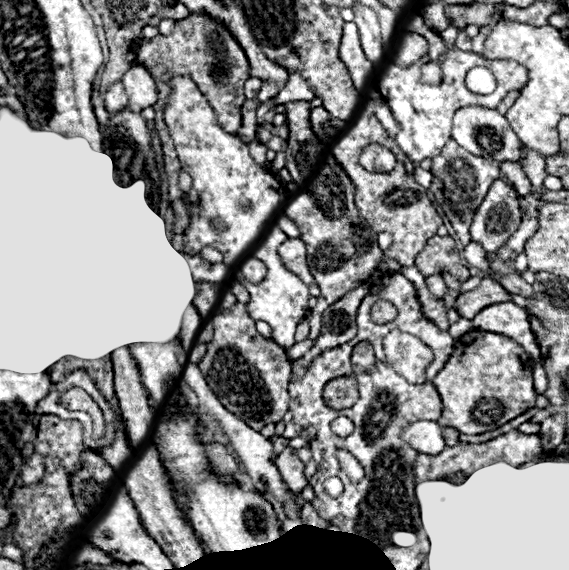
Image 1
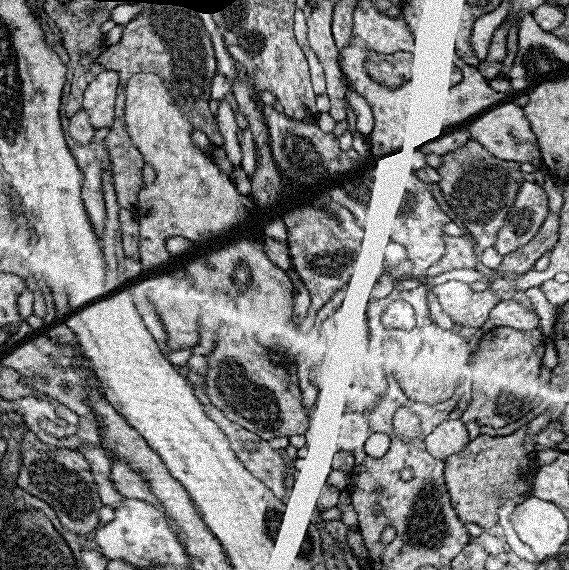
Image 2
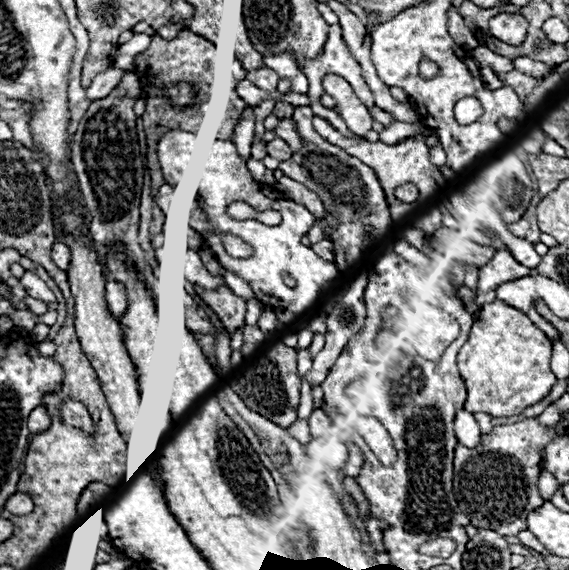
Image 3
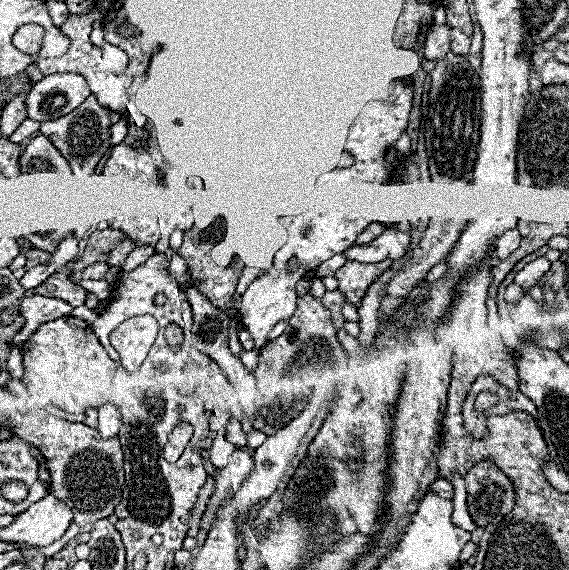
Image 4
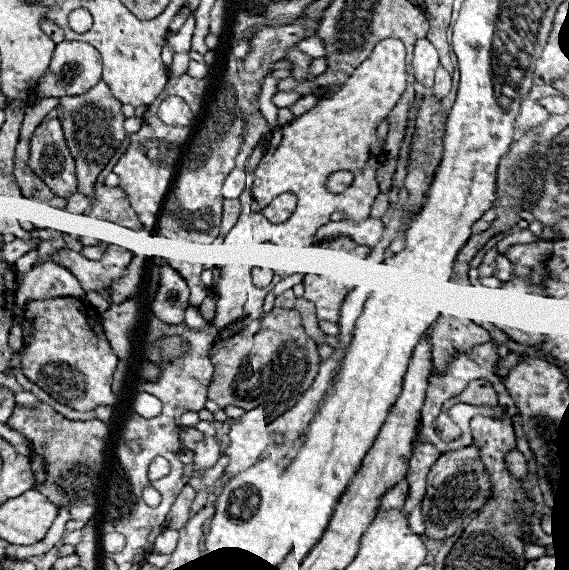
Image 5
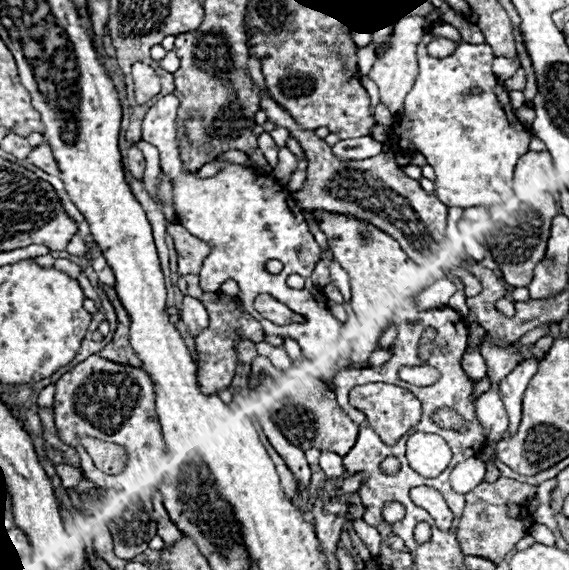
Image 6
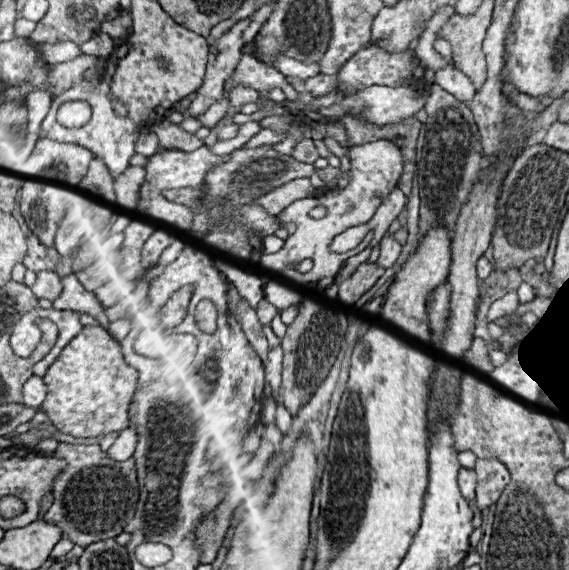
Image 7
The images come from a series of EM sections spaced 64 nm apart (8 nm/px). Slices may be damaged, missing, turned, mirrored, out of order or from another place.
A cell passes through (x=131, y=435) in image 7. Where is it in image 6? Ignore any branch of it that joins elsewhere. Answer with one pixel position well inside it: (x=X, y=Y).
(x=471, y=473)

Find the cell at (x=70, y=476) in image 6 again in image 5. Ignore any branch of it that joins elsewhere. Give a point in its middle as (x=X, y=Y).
(x=515, y=461)

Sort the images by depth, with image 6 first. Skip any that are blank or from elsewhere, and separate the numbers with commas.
6, 2, 5, 1, 4, 3, 7

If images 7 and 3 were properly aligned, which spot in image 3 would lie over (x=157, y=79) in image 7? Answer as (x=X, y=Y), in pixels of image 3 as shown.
(x=426, y=76)

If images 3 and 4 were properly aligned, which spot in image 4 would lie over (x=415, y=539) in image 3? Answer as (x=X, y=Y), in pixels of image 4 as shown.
(x=158, y=526)

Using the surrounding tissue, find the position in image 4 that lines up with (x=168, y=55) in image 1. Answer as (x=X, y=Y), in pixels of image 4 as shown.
(x=416, y=16)

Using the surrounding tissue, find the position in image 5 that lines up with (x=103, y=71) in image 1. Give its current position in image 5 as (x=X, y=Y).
(x=451, y=48)

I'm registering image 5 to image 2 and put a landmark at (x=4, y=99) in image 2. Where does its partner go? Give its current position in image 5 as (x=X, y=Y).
(x=505, y=68)

